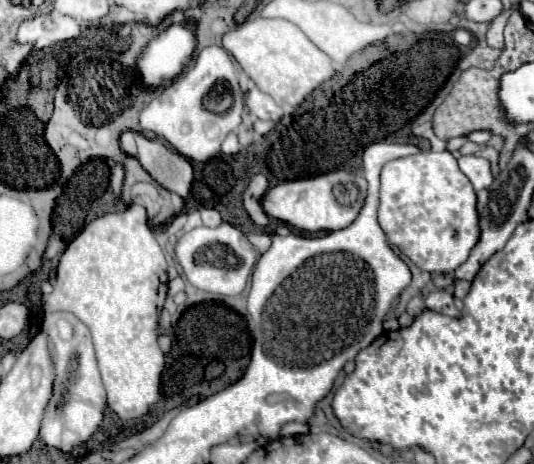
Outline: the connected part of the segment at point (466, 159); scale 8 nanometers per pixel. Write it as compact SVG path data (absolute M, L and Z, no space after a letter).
M463 155L459 157L459 169L469 177L475 191L487 189L493 183L491 163L479 155Z

